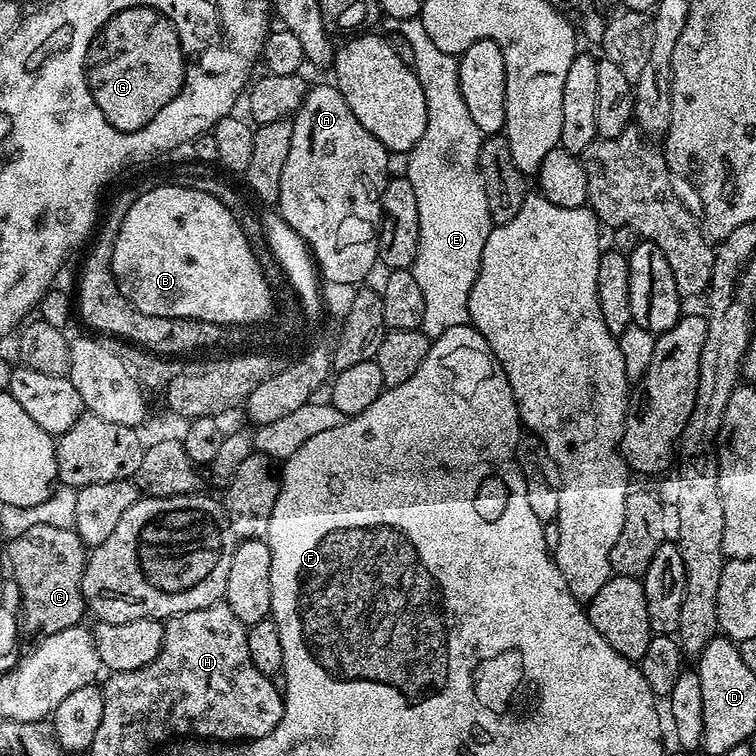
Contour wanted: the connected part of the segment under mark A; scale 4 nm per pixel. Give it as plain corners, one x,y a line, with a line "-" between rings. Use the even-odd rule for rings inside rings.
313,83
311,87
309,87
302,106
296,111
295,117
292,120
290,154
286,154
286,166
282,166
282,190
280,191
280,199
278,201
278,211
282,218
284,218
308,244
308,249
312,253
312,259
315,260
319,275
323,277
325,281
328,279
332,284
357,283
356,285
359,285
361,282
364,282
359,282
359,280
366,279
367,276
371,274
372,267
377,267
376,238
382,219
380,199
390,179
390,173
388,173
388,159
390,159
388,149
382,146
382,142
378,142
378,138
374,138
374,134
370,134
370,130
366,130
366,126
362,126
362,122
358,122
358,118
354,118
354,110
350,110
350,106
346,106
346,98
342,98
342,94
335,86
331,83

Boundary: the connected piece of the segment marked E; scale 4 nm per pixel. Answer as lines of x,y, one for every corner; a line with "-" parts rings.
419,18
399,21
398,31
406,34
410,47
414,50
414,62
410,66
416,73
422,86
422,94
426,94
426,134
418,138
411,152
407,153
408,172
406,179
414,186
414,198
418,198
418,254
410,271
422,290
422,298
426,302
426,310
422,314
420,328
429,338
446,334
454,326
469,323
468,299
470,290
478,278
478,270
482,262
482,246
486,246
486,238
493,230
490,210
486,206
486,186
482,182
482,174
478,167
478,150
482,134
478,126
474,126
474,118
470,118
470,110
466,110
466,102
462,99
462,90
458,86
459,59
449,49
434,46
430,42
430,34
422,26

